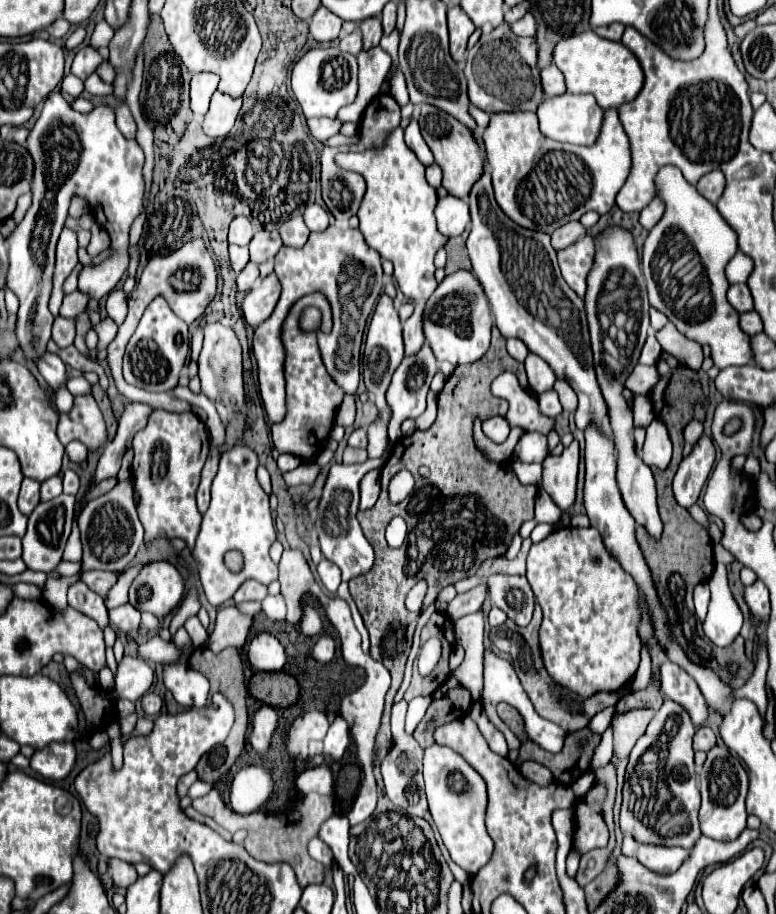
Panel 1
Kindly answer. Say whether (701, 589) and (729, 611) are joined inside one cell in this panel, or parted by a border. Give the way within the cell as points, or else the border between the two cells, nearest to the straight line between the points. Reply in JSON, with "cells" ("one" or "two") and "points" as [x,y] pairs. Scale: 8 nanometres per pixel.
{"cells":"two","points":[[701,623],[704,622],[704,620],[706,619],[708,608],[711,602],[711,590],[707,582]]}

